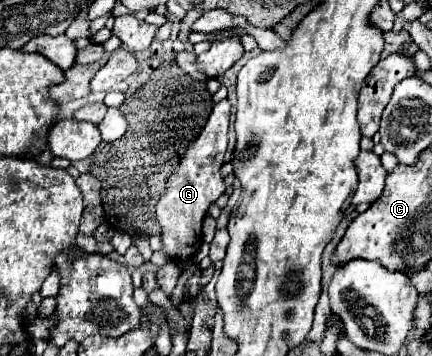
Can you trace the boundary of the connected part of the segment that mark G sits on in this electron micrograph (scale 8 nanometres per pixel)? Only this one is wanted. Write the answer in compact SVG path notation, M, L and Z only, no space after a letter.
M229 99L215 103L207 125L199 137L189 145L179 167L167 179L167 189L157 203L157 221L163 227L163 251L177 259L189 259L201 245L201 223L207 215L207 209L225 193L225 183L219 175L223 157L227 151L227 127L229 127Z

